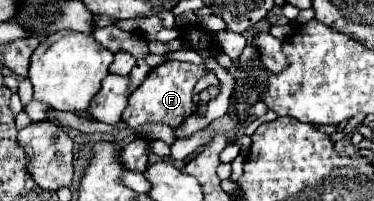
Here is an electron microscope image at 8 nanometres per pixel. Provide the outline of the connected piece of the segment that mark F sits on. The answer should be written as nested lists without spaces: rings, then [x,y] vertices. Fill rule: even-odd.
[[[165,61],[163,65],[153,67],[147,79],[131,93],[129,105],[123,111],[123,121],[131,129],[137,129],[145,123],[165,123],[173,129],[179,127],[195,111],[193,87],[203,73],[205,73],[205,67],[185,63],[185,61]]]

